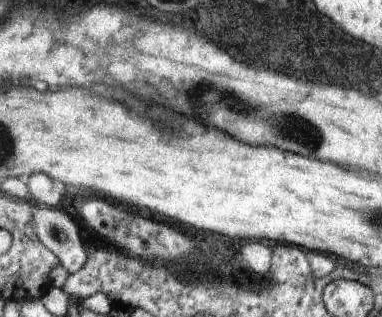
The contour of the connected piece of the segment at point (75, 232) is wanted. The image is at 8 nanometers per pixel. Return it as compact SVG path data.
M37 206L33 211L35 231L40 240L60 257L68 274L82 270L89 254L74 220L53 207Z

